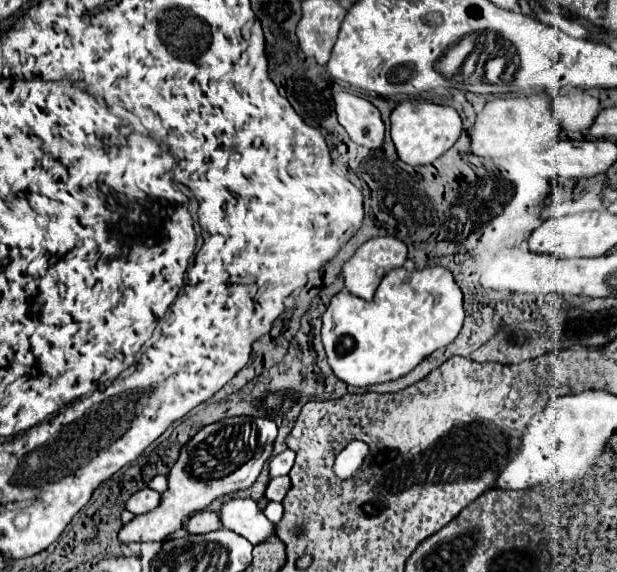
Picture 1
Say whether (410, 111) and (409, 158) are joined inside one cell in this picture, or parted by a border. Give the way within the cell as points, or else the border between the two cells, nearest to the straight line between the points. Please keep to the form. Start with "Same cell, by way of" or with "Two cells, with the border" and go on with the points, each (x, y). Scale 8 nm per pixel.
Same cell, by way of (408, 135)

